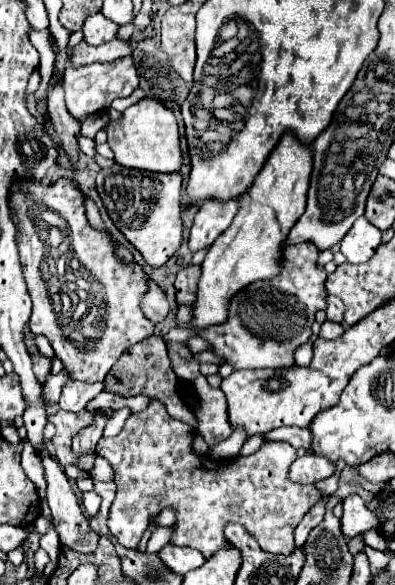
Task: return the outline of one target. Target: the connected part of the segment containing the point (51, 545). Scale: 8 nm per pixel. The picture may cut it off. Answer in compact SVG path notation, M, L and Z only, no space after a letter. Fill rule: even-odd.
M51 523L51 527L49 527L47 535L43 535L39 543L41 543L41 547L47 551L47 555L49 555L51 563L57 563L57 559L59 559L59 553L61 553L61 547L59 547L57 533L55 533L55 529L53 529L53 523Z

